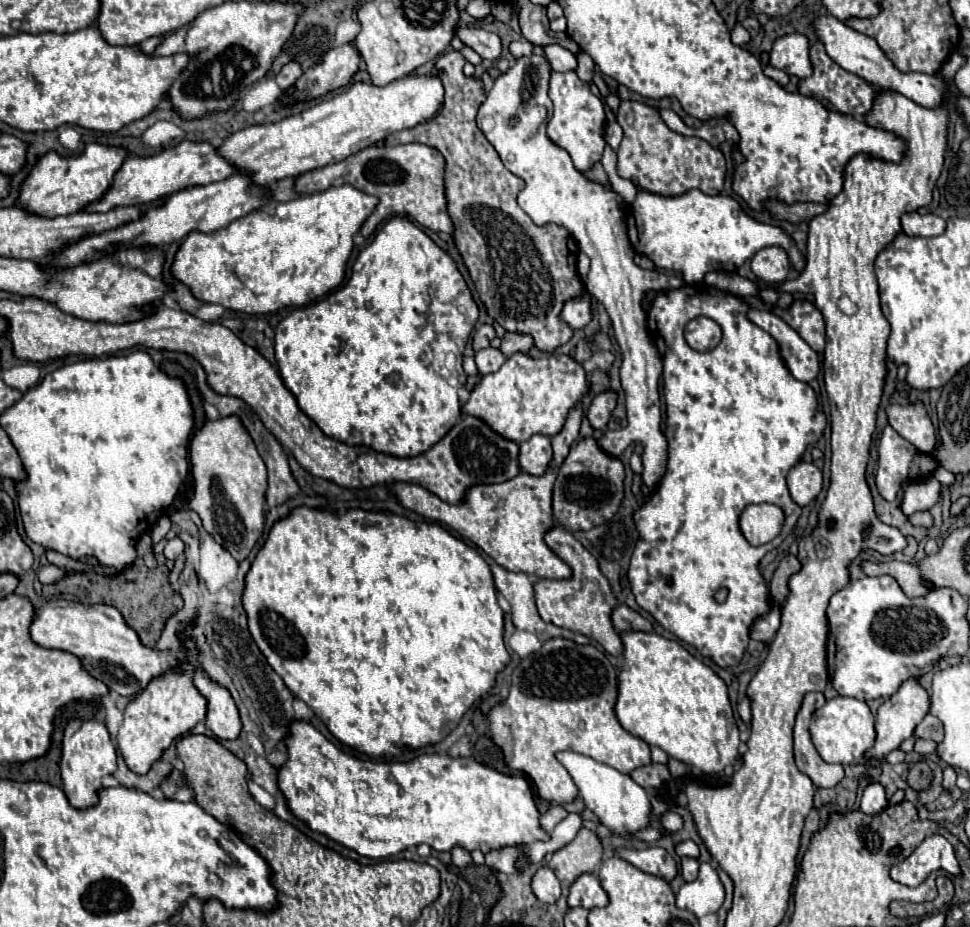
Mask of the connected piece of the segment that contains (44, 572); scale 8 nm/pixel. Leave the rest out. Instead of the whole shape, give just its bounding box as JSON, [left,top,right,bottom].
[38,564,64,584]

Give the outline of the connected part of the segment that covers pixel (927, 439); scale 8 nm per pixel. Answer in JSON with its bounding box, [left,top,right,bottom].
[886,404,936,454]

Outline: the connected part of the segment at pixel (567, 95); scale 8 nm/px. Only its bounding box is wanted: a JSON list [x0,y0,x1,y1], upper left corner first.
[548,72,606,172]

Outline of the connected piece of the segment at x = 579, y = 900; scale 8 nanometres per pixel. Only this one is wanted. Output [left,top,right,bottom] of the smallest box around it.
[568,874,608,910]

